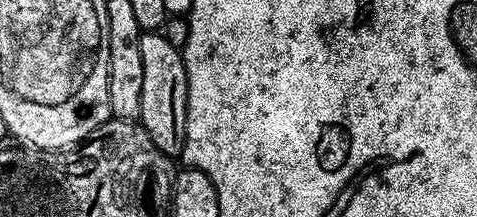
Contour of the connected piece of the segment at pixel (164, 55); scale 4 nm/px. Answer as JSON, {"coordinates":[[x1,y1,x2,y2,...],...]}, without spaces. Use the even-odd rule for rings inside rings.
{"coordinates":[[146,31,140,39,140,51,144,55,144,91,140,124,148,131,152,143,171,159,181,158,186,138,186,100,188,83,186,65,182,62,182,49,166,38,165,32]]}

